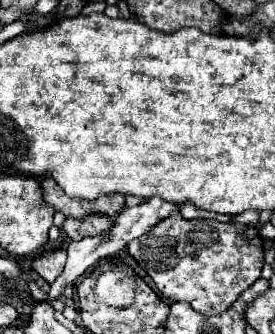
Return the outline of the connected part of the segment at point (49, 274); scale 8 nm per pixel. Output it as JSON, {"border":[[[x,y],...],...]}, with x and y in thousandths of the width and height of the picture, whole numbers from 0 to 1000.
{"border":[[[196,751],[196,757],[167,757],[124,775],[116,799],[153,835],[167,835],[175,847],[196,847],[204,829],[225,817],[233,787],[240,787],[240,751]]]}

